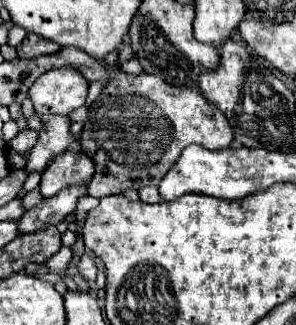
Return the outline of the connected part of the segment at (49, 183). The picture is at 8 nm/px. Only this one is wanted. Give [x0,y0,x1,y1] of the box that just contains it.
[38,152,94,198]

